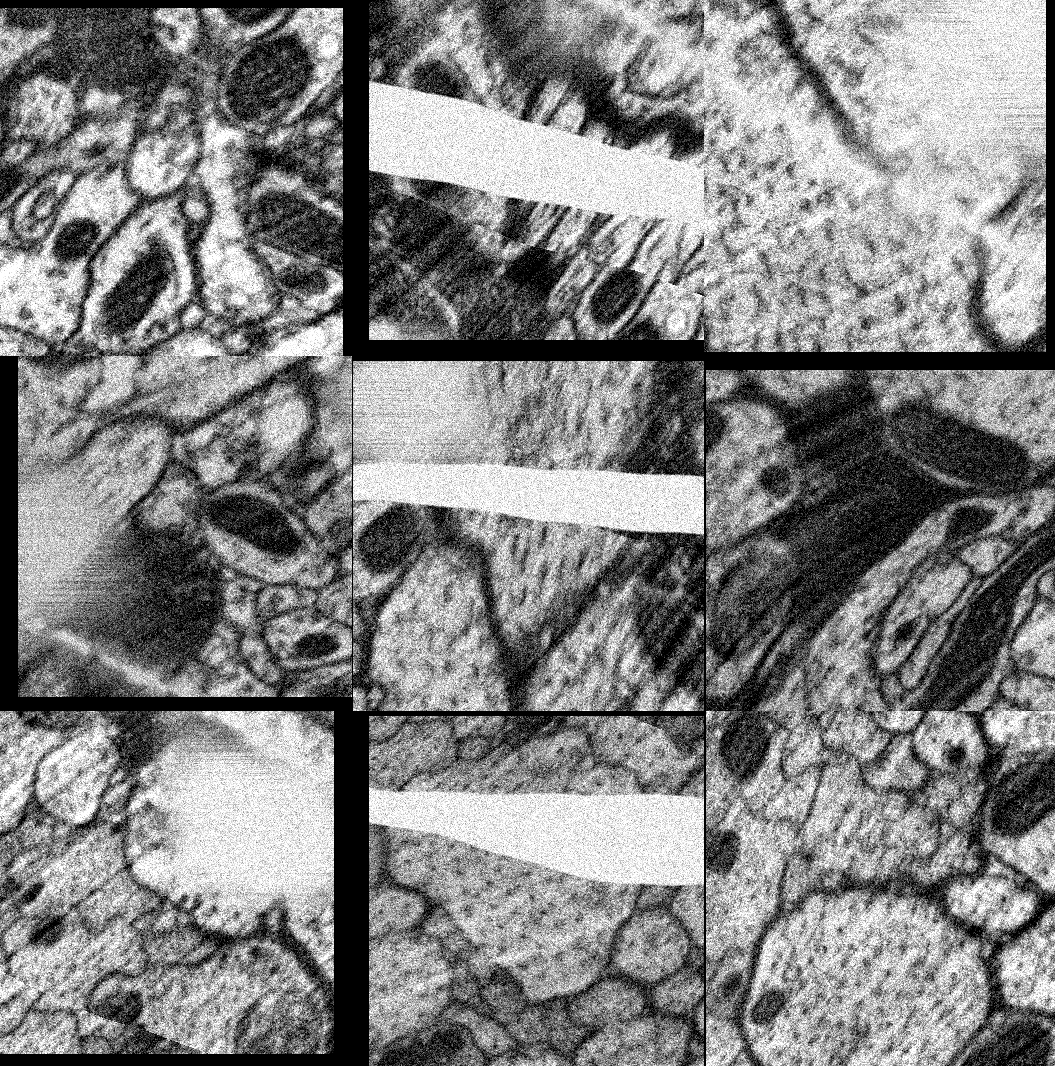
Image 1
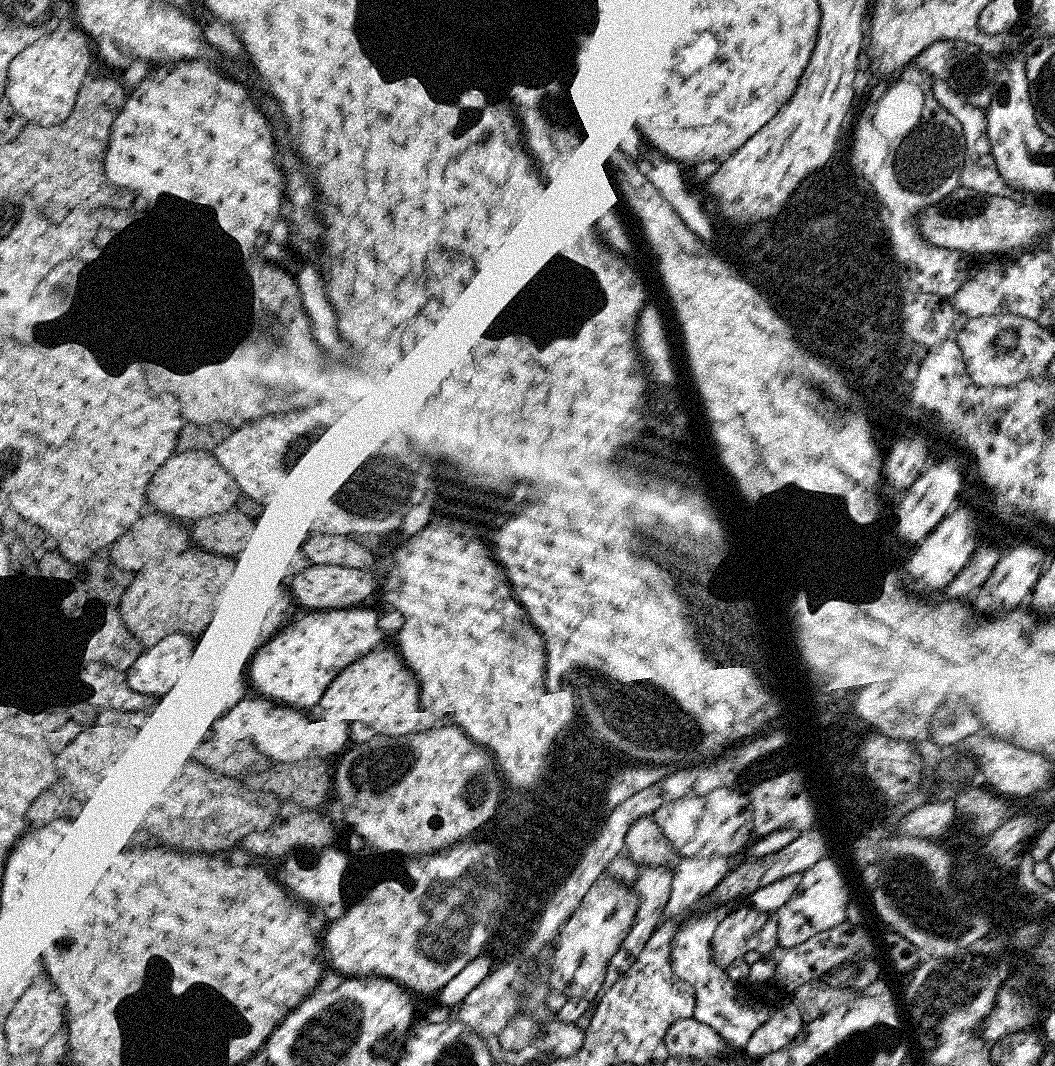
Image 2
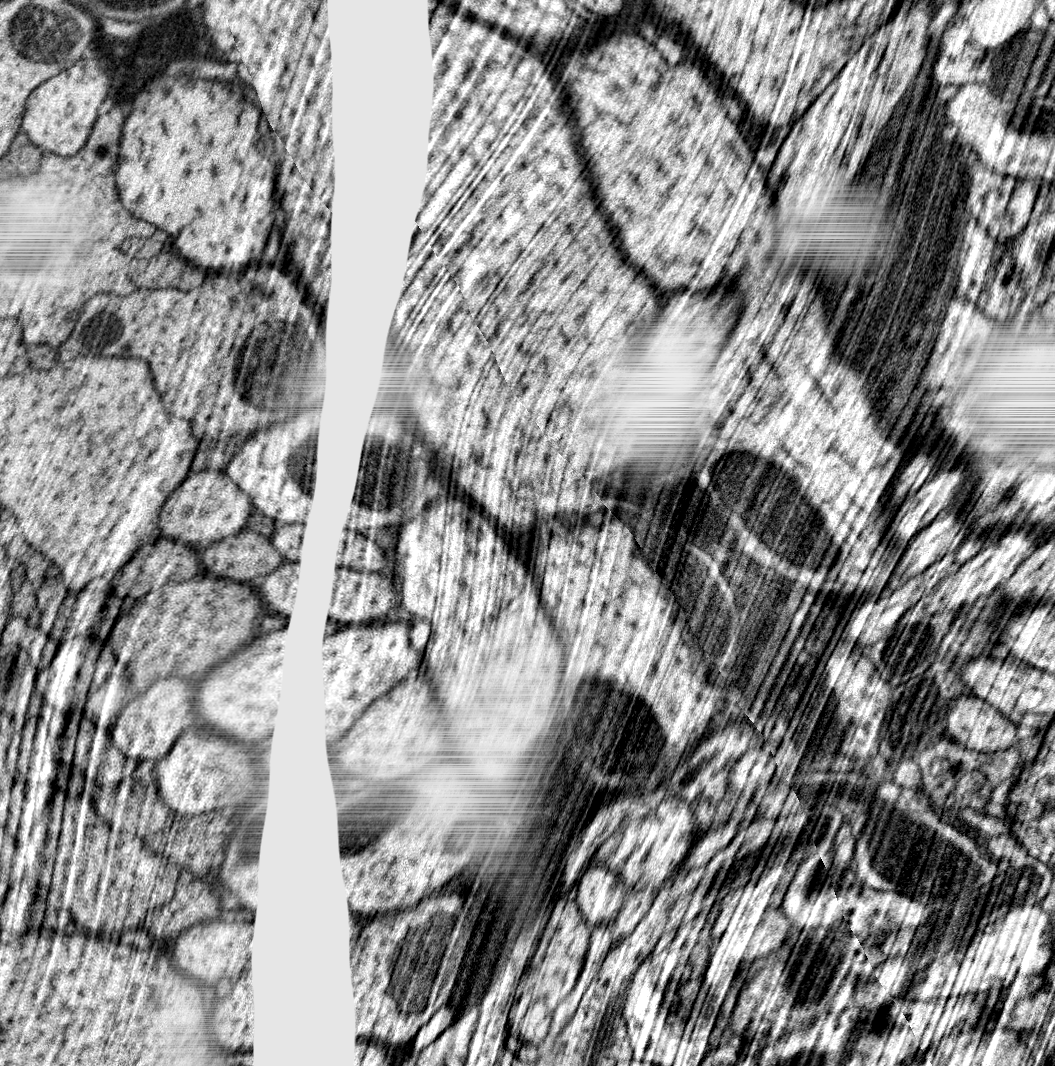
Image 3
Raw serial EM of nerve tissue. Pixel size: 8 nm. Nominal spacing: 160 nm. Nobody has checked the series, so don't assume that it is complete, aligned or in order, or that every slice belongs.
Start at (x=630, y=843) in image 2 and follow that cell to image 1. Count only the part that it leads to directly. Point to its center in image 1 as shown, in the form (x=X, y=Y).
(x=985, y=555)

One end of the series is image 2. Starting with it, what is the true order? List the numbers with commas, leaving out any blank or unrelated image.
2, 3, 1

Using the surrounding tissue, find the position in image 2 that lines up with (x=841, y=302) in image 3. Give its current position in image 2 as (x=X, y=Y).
(x=776, y=320)

